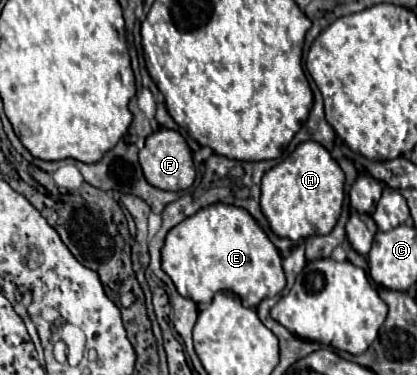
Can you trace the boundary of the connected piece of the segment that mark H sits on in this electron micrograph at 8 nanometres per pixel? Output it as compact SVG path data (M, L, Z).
M318 142L298 144L286 160L282 160L262 178L262 212L278 236L290 238L294 242L312 234L328 234L338 222L342 202L344 172Z

